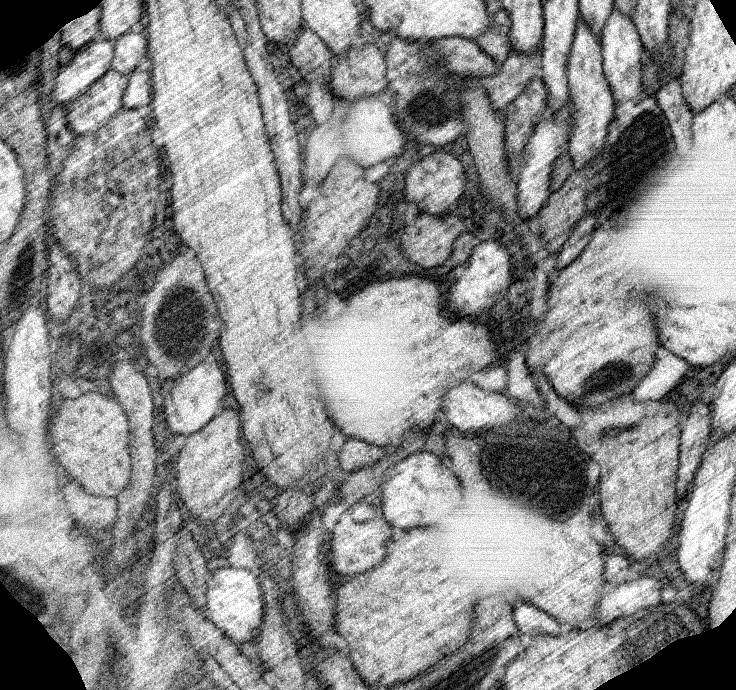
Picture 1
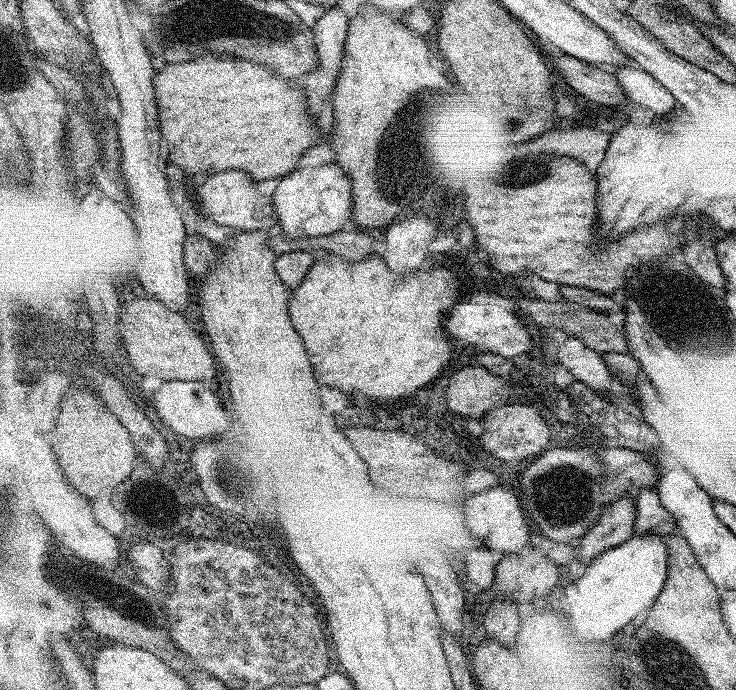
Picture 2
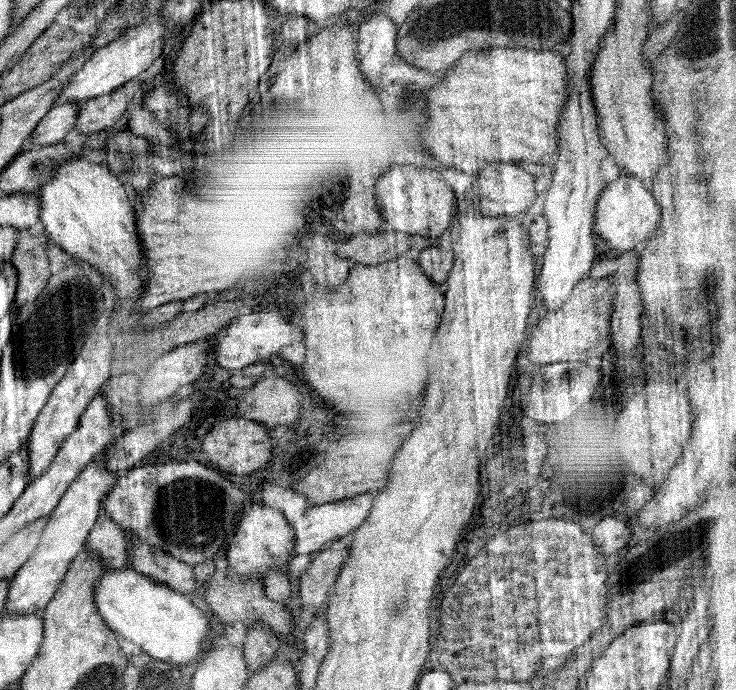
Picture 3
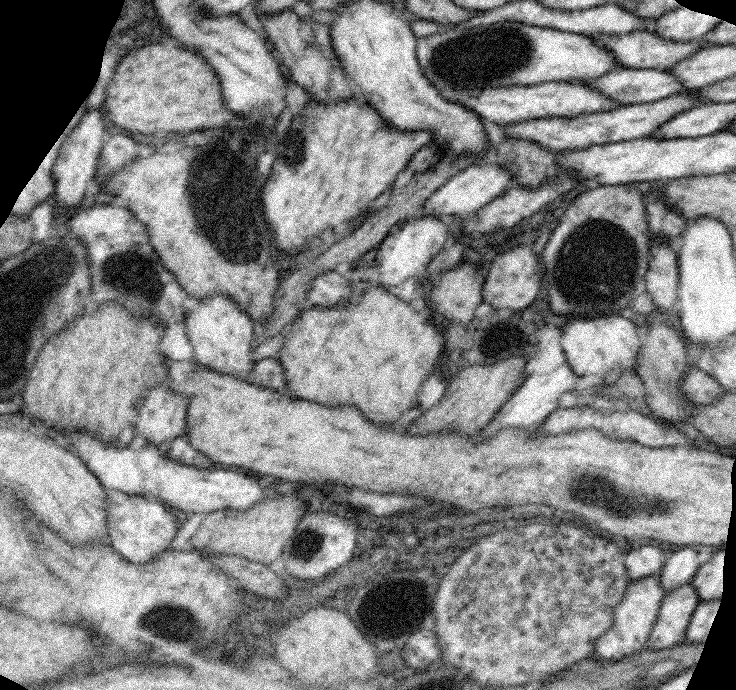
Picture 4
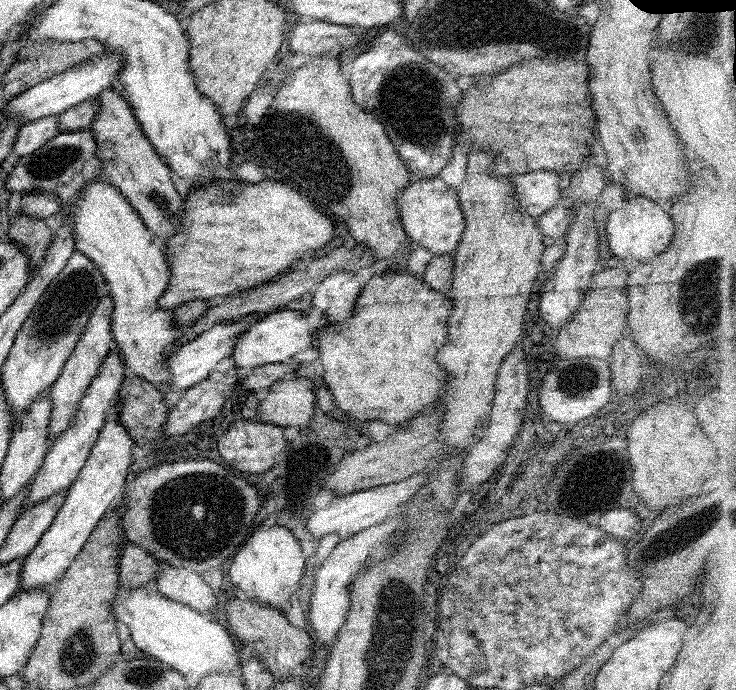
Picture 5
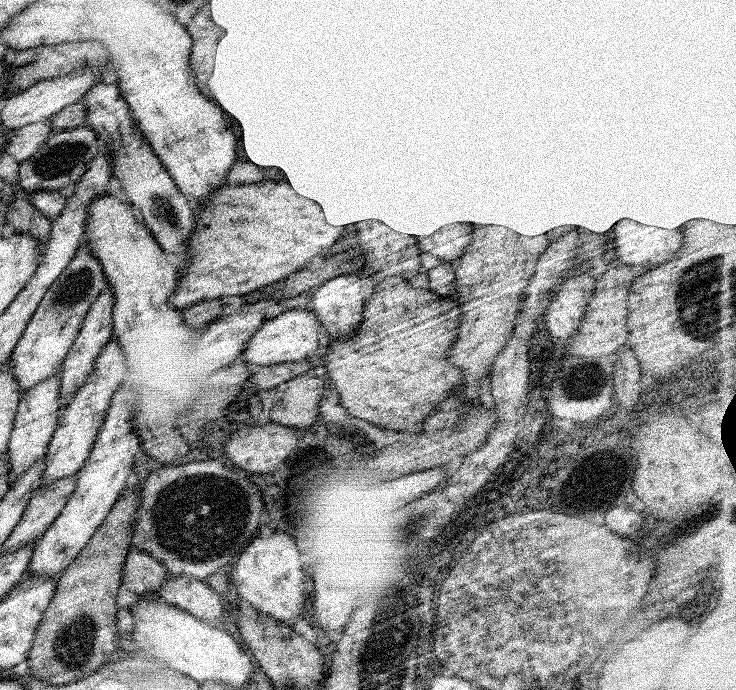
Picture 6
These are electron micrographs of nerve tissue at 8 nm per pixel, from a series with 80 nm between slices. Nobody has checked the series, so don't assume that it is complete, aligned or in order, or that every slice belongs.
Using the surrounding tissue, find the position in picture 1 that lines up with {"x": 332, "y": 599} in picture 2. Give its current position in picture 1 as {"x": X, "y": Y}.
{"x": 182, "y": 166}

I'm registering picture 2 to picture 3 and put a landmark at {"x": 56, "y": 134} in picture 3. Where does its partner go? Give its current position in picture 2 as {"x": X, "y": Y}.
{"x": 659, "y": 107}

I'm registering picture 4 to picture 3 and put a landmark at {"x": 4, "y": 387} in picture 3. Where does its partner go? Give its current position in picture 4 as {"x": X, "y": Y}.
{"x": 566, "y": 38}

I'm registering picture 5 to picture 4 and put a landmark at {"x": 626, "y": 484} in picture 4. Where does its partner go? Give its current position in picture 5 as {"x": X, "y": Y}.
{"x": 378, "y": 638}

